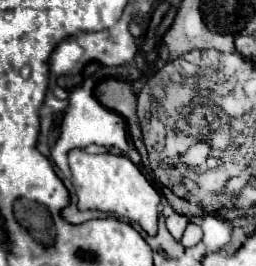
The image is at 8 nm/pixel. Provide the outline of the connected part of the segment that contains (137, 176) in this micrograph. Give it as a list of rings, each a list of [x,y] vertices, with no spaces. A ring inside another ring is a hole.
[[[73,149],[69,153],[69,167],[71,167],[71,183],[79,197],[77,203],[79,209],[107,211],[113,213],[115,217],[141,225],[149,235],[157,235],[161,195],[155,191],[155,187],[145,179],[141,169],[129,157],[115,153],[89,155],[83,149]]]

